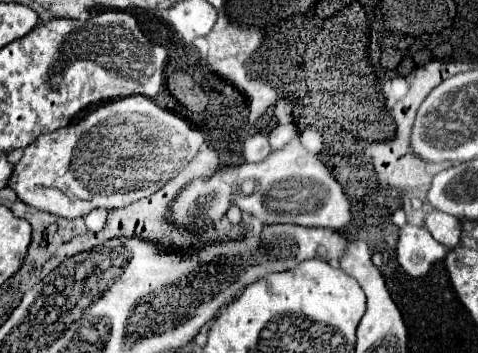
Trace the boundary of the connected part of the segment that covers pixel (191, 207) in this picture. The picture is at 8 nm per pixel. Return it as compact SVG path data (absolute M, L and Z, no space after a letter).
M298 135L281 150L273 150L263 162L221 168L209 180L195 180L187 190L181 190L171 218L175 218L175 224L189 228L193 216L193 228L203 228L203 224L215 224L227 212L229 204L237 204L243 212L251 206L247 214L257 216L263 224L335 224L335 230L351 224L351 202L343 186L317 156L301 146Z

